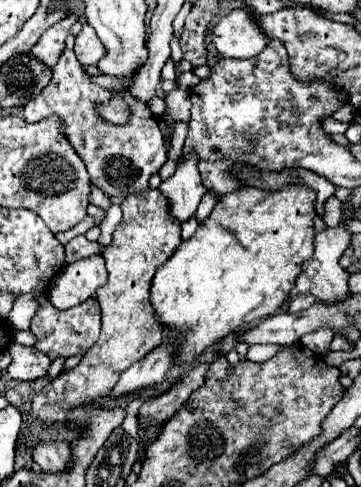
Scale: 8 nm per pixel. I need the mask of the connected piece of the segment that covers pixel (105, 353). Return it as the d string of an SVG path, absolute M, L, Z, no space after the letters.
M158 188L126 196L122 214L112 244L102 252L108 268L108 284L96 290L96 300L102 308L100 338L76 368L62 372L32 400L32 414L46 424L64 424L70 408L98 404L102 396L112 392L128 366L144 358L150 348L156 348L156 344L164 340L164 324L158 320L150 304L150 286L156 270L182 242L180 222L172 216L168 198Z

